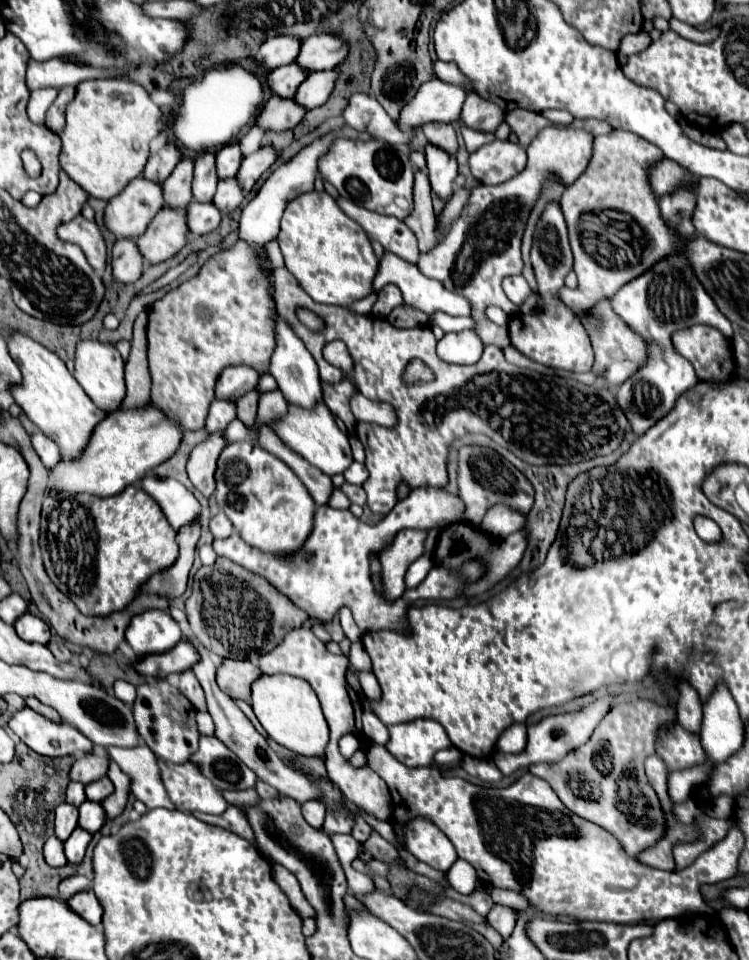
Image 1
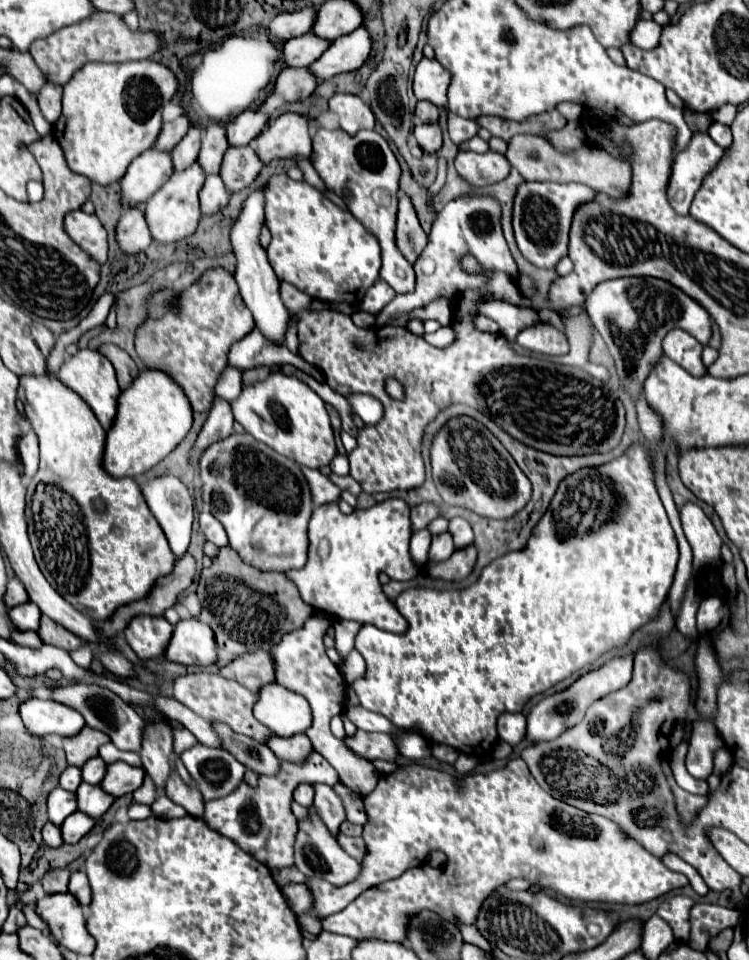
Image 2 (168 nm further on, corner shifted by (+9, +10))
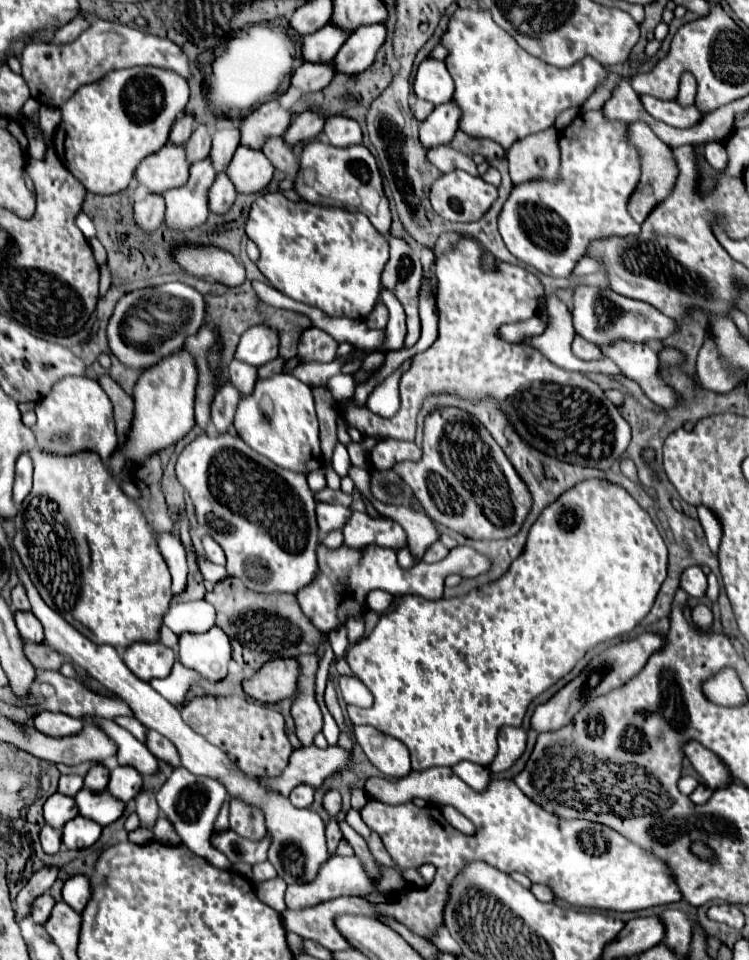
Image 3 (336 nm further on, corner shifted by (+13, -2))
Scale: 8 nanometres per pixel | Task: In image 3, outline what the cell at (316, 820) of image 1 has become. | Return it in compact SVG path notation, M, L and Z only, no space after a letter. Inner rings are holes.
M305 783L303 785L297 785L291 795L289 795L289 801L295 805L295 807L311 807L313 803L313 793L315 789L313 787L307 787Z

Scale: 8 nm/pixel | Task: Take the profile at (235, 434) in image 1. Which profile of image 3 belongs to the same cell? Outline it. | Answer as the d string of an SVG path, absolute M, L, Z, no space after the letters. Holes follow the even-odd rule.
M289 373L257 381L253 393L247 395L237 407L235 429L251 449L283 469L309 473L321 465L323 457L319 449L319 423L311 387Z

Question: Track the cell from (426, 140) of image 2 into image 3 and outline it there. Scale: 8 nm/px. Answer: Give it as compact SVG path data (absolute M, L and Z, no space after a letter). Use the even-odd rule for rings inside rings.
M453 101L445 105L437 105L433 113L425 121L421 121L421 129L419 129L421 143L425 147L447 145L453 139L455 131L459 129L457 127L459 117L461 117L461 111Z

